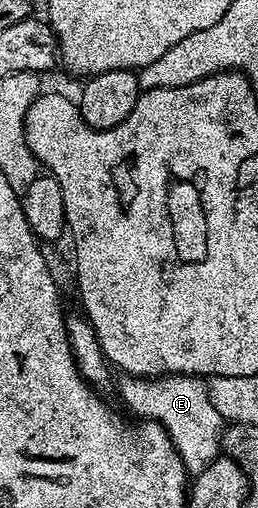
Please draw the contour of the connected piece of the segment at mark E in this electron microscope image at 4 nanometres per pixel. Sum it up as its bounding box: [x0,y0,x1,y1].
[114,375,226,475]

